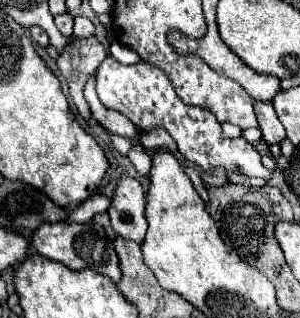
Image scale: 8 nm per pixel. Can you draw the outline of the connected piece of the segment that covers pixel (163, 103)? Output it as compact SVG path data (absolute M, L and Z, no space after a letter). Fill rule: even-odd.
M108 54L106 60L100 64L100 68L94 72L94 76L96 76L98 98L106 108L122 112L142 132L146 132L152 126L164 126L176 140L178 152L186 160L192 160L194 164L204 168L206 172L212 172L214 168L224 168L224 170L240 168L248 176L258 176L264 178L266 182L272 180L272 172L262 166L258 150L244 138L226 138L214 114L180 102L168 76L160 68L144 62L126 66L120 64L112 54Z

